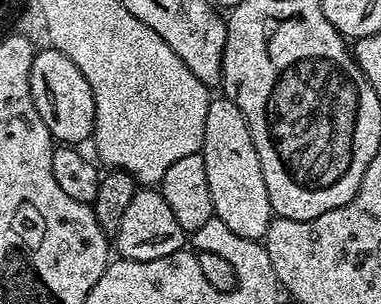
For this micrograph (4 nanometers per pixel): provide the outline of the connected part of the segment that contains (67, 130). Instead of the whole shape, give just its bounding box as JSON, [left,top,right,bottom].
[30,47,94,147]

